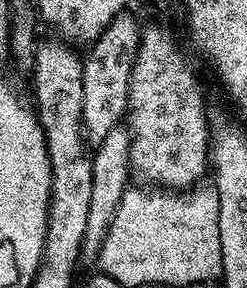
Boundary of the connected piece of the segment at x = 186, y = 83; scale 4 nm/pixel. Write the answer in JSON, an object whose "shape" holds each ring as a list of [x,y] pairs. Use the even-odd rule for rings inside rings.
{"shape":[[[160,26],[143,27],[140,47],[130,72],[128,113],[126,126],[132,135],[130,144],[131,173],[141,178],[141,183],[155,184],[177,192],[187,190],[199,183],[204,173],[210,170],[210,121],[204,111],[204,90],[196,79],[190,63],[184,59],[176,42]]]}

